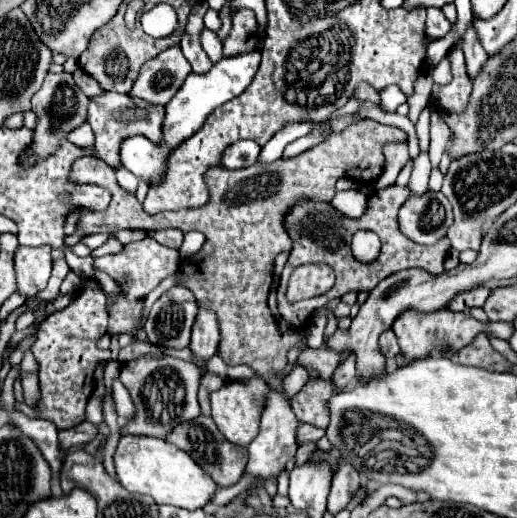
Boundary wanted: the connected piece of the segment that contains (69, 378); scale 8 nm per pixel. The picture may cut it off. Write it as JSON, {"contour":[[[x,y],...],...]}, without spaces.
{"contour":[[[85,288],[65,310],[41,322],[37,340],[31,346],[39,364],[41,398],[35,404],[37,418],[55,422],[59,430],[69,430],[85,422],[87,400],[95,386],[95,366],[101,360],[109,360],[109,352],[97,348],[97,338],[107,332],[107,318],[105,294],[97,288]]]}

